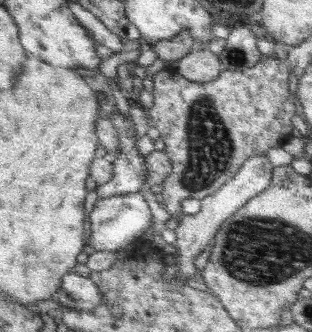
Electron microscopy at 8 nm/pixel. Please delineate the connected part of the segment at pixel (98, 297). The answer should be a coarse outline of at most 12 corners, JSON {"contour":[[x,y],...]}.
{"contour":[[71,273],[55,299],[65,310],[94,310],[102,293],[92,278]]}

